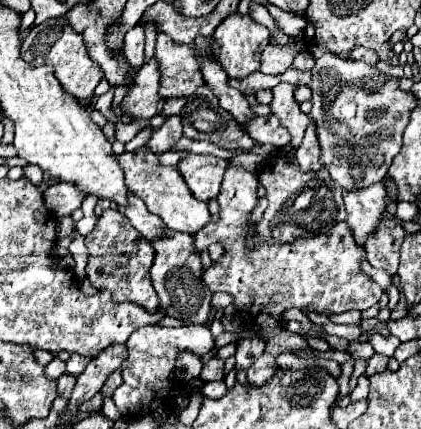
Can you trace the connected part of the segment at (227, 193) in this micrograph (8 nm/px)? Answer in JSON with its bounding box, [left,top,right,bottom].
[193,166,383,386]

